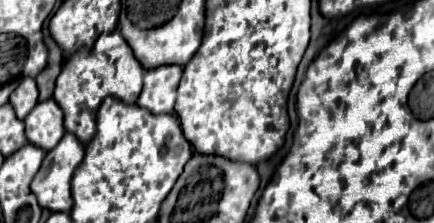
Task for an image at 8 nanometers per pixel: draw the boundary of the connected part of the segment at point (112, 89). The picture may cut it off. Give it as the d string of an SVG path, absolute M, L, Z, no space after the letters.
M118 30L100 34L92 48L80 48L62 66L56 80L54 100L64 112L64 128L74 134L82 144L88 144L96 132L96 110L106 96L114 96L126 104L134 104L142 90L144 68L134 58L132 48L126 44Z

